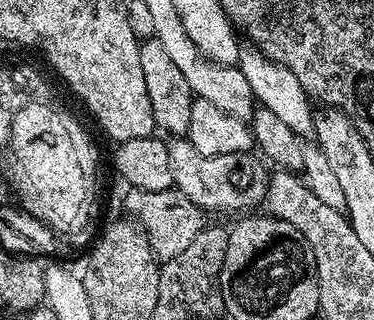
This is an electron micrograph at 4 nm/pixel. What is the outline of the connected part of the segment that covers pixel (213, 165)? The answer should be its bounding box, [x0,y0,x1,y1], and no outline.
[167,137,270,211]

